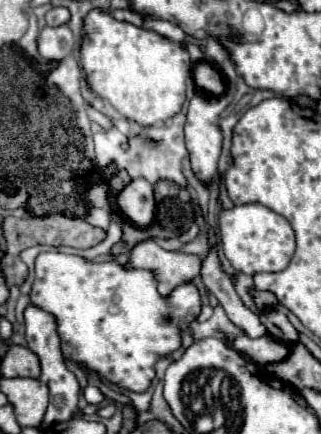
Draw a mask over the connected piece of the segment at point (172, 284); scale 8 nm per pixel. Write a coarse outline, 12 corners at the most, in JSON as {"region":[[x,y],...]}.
{"region":[[155,240],[133,246],[125,266],[153,272],[159,294],[199,274],[193,254]]}

